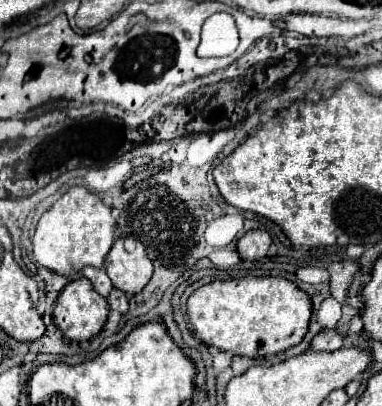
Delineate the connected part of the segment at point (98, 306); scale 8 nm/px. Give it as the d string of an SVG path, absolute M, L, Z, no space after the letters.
M87 278L69 282L55 302L55 324L69 340L89 340L97 336L109 314L107 300L97 294Z

